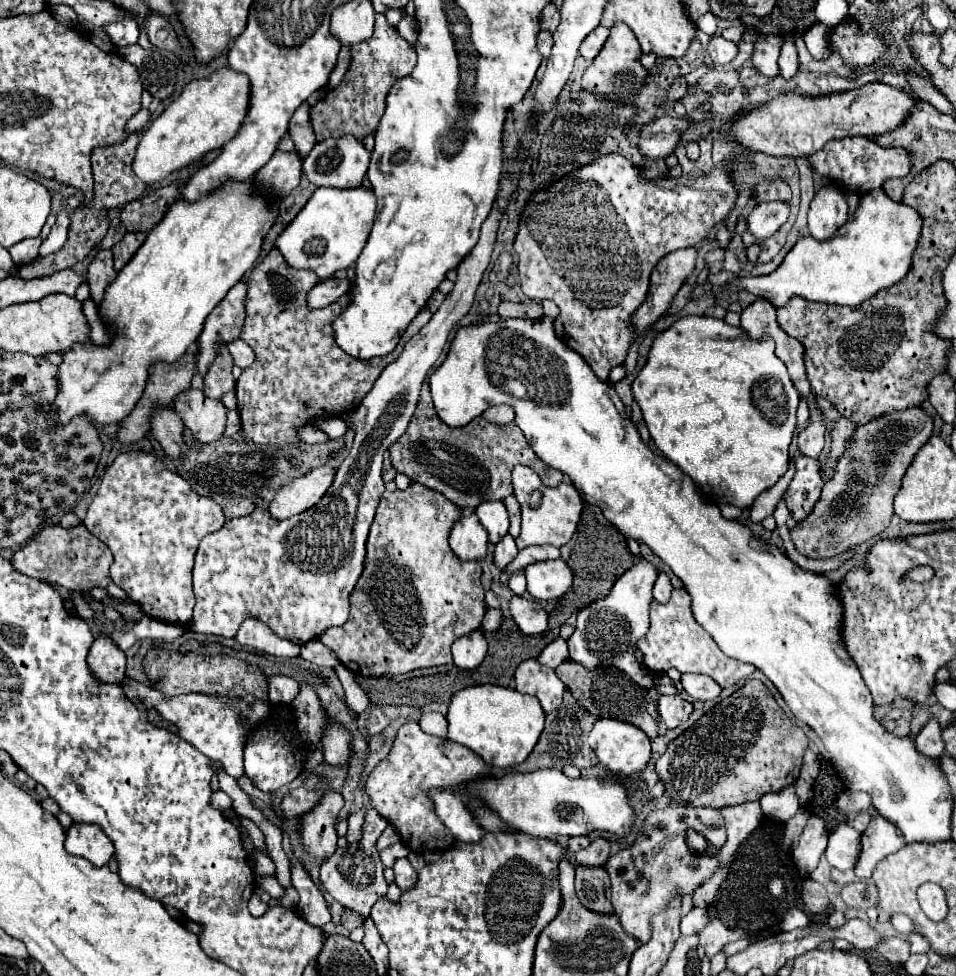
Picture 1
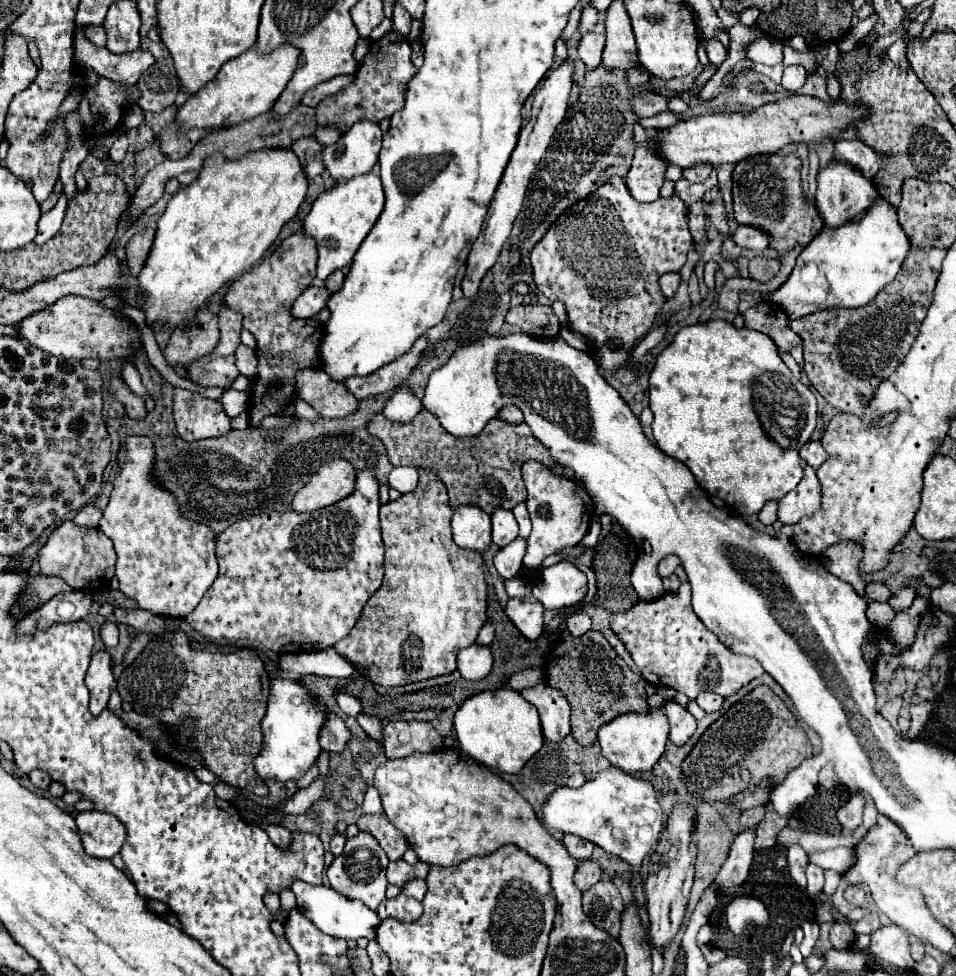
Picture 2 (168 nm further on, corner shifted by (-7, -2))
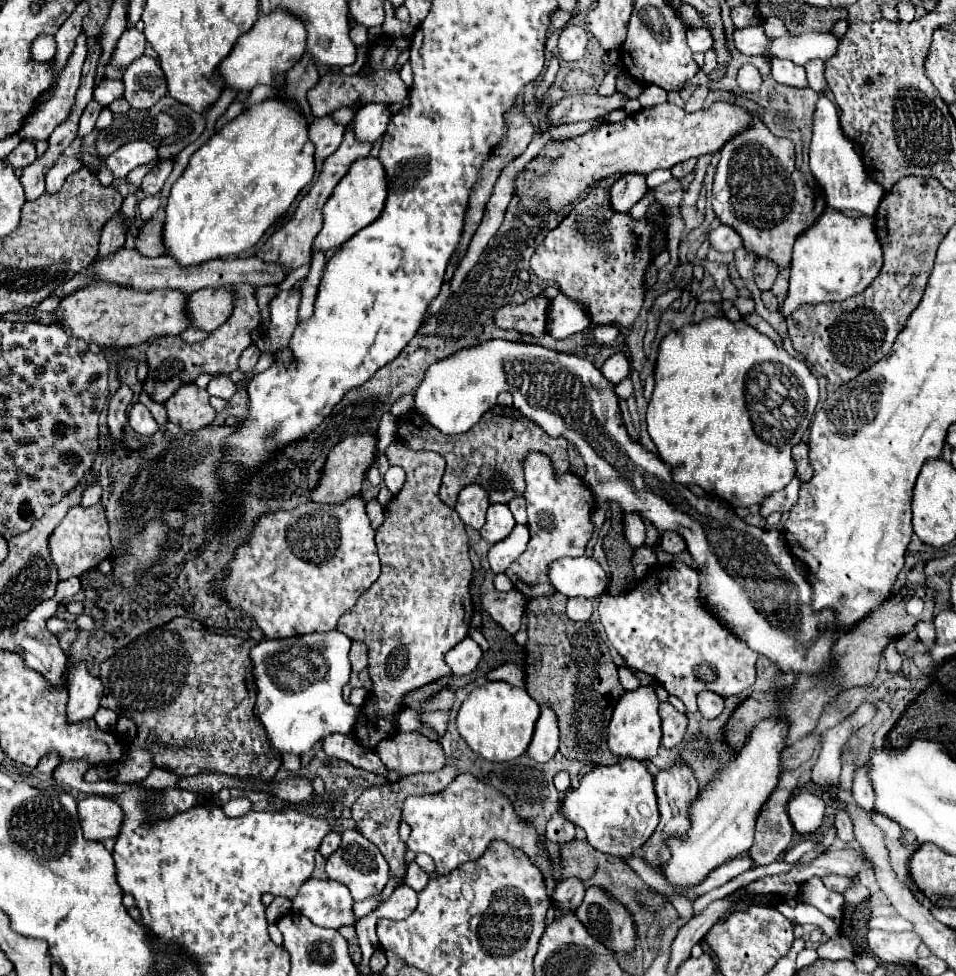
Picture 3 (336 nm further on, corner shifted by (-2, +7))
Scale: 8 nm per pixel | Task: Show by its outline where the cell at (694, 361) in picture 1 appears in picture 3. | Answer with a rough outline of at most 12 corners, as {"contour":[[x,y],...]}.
{"contour":[[727,317],[659,343],[647,431],[733,507],[795,477],[817,379]]}

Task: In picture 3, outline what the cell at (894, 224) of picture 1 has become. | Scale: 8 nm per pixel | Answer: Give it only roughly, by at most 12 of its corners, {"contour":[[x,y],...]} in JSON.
{"contour":[[829,207],[795,241],[787,317],[881,271],[873,217]]}

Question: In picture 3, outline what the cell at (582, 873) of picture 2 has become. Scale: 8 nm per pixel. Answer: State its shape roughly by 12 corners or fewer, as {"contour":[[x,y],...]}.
{"contour":[[563,879],[553,891],[561,909],[577,909],[585,887]]}

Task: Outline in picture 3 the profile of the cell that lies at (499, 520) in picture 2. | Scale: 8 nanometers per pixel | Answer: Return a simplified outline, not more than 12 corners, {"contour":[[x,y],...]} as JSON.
{"contour":[[489,505],[479,533],[485,541],[505,539],[515,519],[507,505]]}

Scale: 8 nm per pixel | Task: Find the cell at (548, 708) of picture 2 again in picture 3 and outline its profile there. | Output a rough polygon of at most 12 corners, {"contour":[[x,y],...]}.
{"contour":[[541,705],[527,755],[549,761],[559,747],[557,715]]}

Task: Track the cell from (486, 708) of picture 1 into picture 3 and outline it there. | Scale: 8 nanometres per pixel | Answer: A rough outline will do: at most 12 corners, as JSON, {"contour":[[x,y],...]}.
{"contour":[[489,681],[455,717],[487,761],[521,757],[539,703],[521,687]]}

